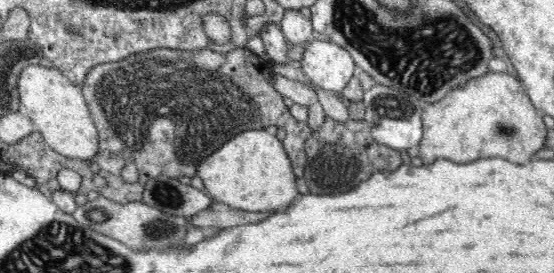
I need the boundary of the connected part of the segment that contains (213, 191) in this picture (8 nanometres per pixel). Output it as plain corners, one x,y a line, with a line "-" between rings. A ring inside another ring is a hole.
247,130
233,140
227,140
219,150
197,164
197,174
205,182
213,202
245,212
285,212
301,196
297,176
281,138
273,138
265,130

